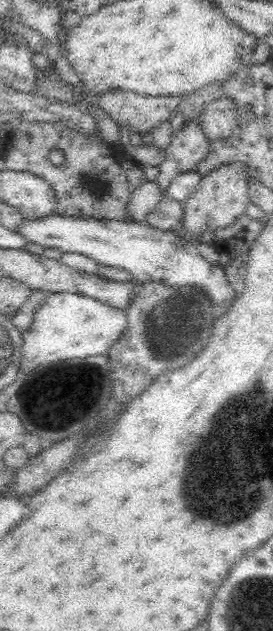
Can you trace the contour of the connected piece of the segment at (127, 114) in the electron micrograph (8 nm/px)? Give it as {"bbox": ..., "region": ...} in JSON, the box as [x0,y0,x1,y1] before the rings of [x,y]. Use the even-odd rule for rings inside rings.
{"bbox":[95,91,182,132],"region":[[[110,91],[104,95],[98,95],[100,101],[95,101],[98,107],[108,113],[118,125],[124,125],[133,132],[149,131],[153,127],[158,127],[163,121],[168,121],[172,111],[179,109],[182,97],[174,96],[146,96],[138,95],[134,91]]]}

